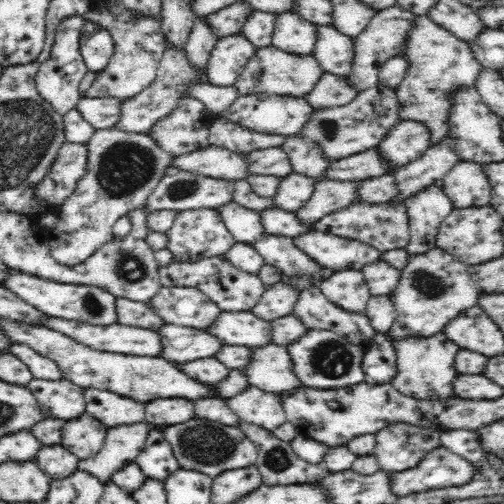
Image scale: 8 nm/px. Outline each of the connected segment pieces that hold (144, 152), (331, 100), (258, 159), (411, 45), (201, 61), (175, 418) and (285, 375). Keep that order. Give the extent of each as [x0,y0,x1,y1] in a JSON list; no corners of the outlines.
[[45,127,173,266],[304,73,357,109],[242,147,293,180],[395,15,484,146],[184,18,220,71],[145,398,194,425],[244,343,303,394]]

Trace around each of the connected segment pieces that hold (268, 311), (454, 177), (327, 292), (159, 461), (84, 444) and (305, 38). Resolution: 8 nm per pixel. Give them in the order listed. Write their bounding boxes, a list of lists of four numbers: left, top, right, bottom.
[[249,281,299,323],[441,160,493,209],[318,270,371,313],[134,429,179,483],[61,413,107,460],[271,11,316,55]]

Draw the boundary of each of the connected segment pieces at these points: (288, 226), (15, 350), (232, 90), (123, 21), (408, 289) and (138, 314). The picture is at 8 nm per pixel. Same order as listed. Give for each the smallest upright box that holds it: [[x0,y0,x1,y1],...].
[[258,205,313,238],[6,344,62,379],[184,82,239,116],[83,1,167,101],[386,247,481,340],[115,298,164,330]]

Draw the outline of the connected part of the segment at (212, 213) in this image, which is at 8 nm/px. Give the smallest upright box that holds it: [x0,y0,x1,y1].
[166,209,237,262]

